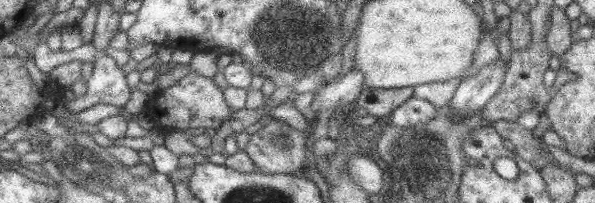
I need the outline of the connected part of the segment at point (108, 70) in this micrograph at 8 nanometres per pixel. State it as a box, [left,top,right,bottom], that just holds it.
[65,50,132,113]

